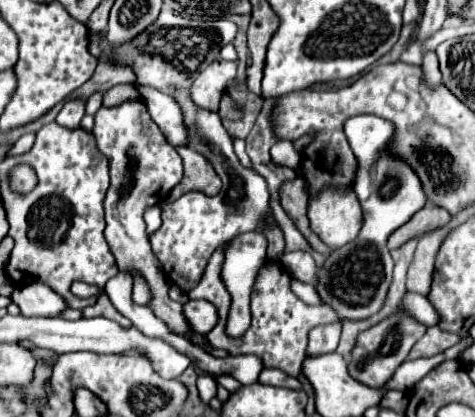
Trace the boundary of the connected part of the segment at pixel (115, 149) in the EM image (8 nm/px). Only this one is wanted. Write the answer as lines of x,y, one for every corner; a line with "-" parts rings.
136,99
136,101
124,101
122,105
116,105
116,107
106,107
102,105
98,109
98,113
94,115
96,117
96,125
92,129
94,137
96,137
96,143
98,143
98,149
102,151
102,155
108,159
110,163
110,187
108,187
108,193
106,193
106,199
104,199
104,211
106,211
106,229
104,229
104,237
110,245
110,251
114,253
116,257
116,263
118,263
118,269
122,271
128,271
132,273
134,269
142,271
142,275
146,277
148,285
150,285
150,291
154,293
152,297
152,311
164,319
168,323
168,327
172,331
176,331
178,335
190,335
194,333
194,329
190,329
186,325
186,317
182,313
182,305
172,301
168,297
168,289
170,289
170,281
166,279
166,273
162,273
162,265
158,263
158,259
154,257
152,249
150,249
150,241
148,241
148,235
146,235
146,223
142,219
142,213
146,211
146,207
150,205
160,205
166,201
168,193
174,189
174,185
180,183
182,179
182,157
178,155
178,151
166,141
164,133
158,129
158,125
154,125
146,105

